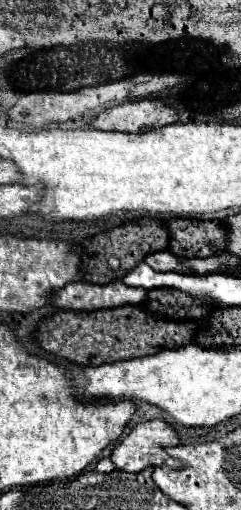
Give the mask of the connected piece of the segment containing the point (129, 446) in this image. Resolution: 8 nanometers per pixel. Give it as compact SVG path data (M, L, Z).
M144 421L138 423L122 441L118 447L114 447L110 459L114 465L122 471L142 471L146 467L180 467L178 459L172 459L166 449L176 447L180 443L180 437L176 429L162 421Z

